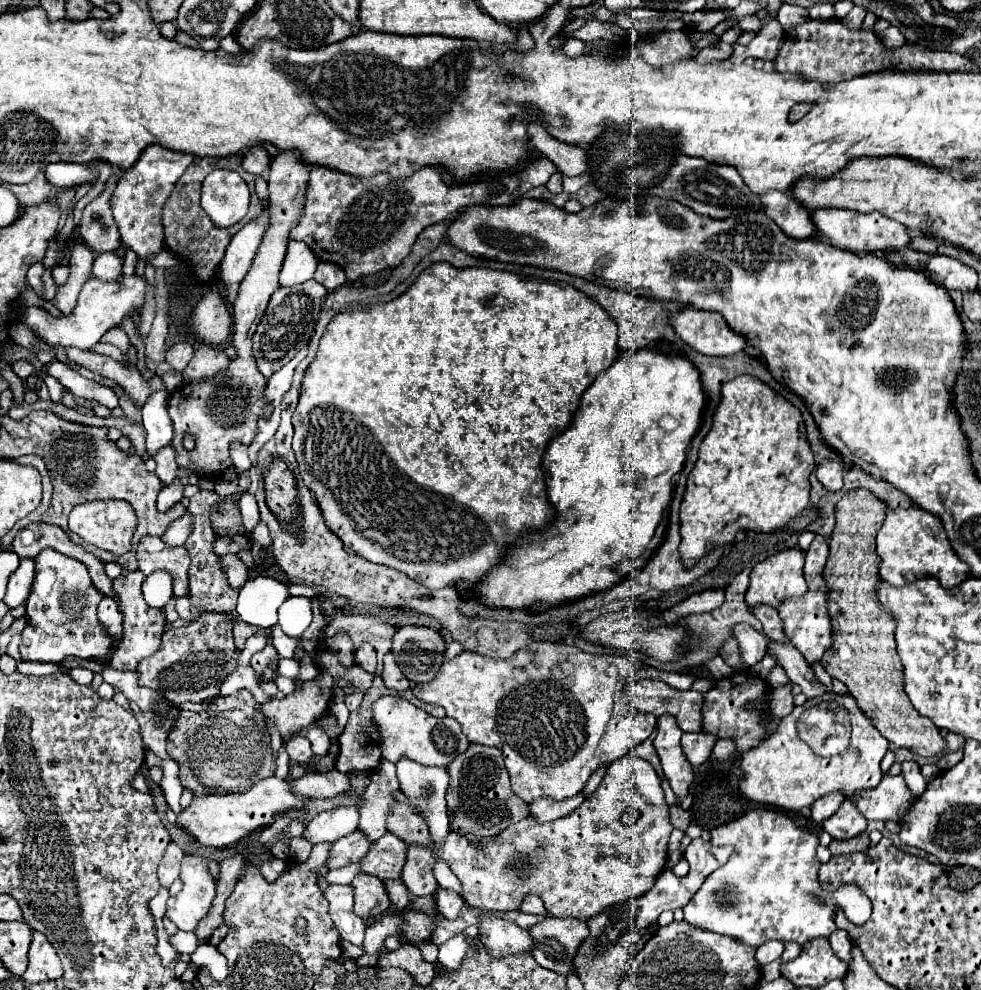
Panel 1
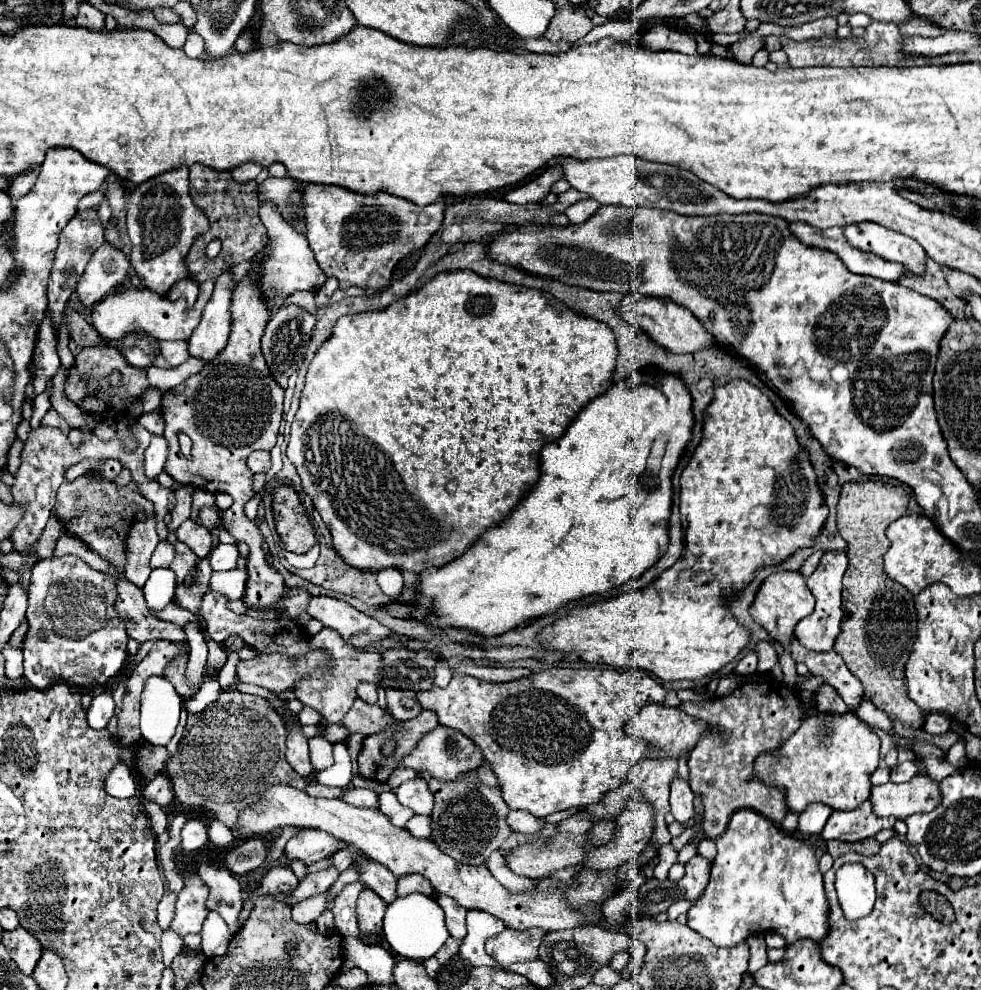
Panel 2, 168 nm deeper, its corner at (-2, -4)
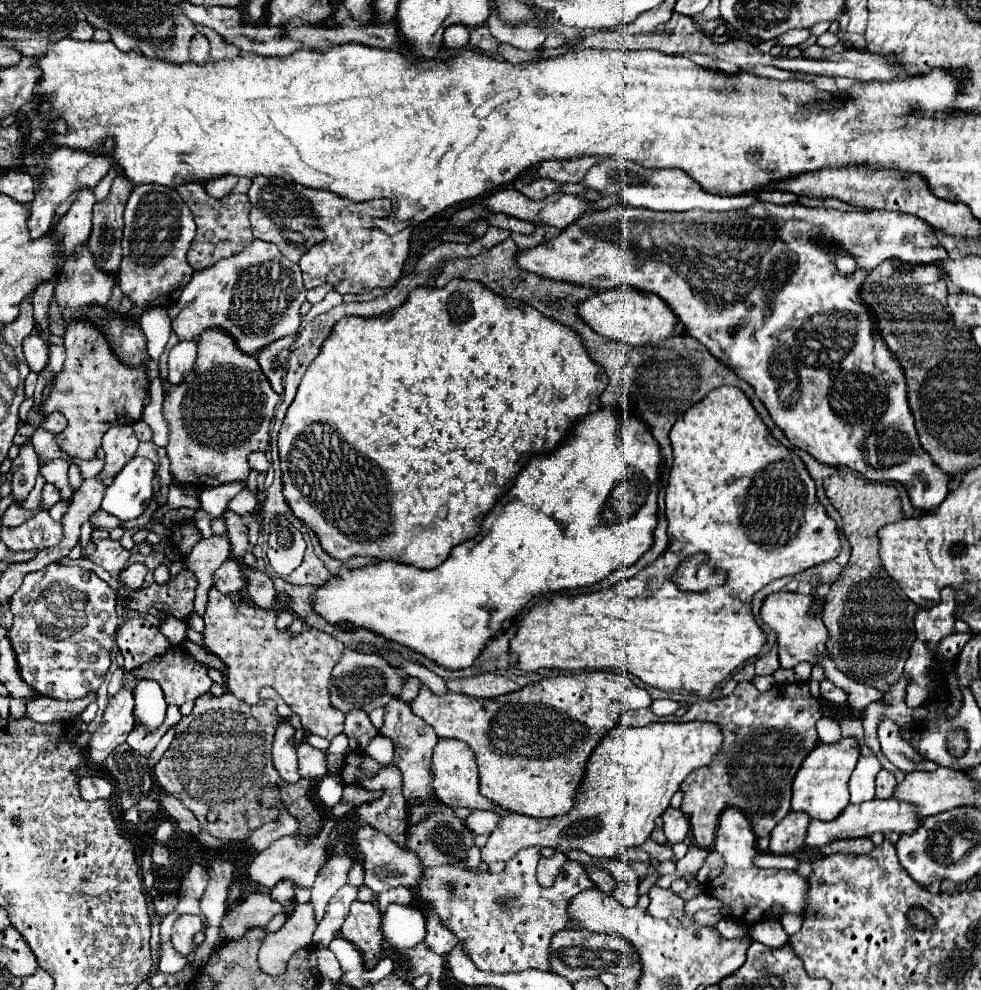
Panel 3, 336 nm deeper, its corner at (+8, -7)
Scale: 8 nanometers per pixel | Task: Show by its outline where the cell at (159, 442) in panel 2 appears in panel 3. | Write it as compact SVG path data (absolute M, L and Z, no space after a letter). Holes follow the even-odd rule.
M131 459L105 489L101 509L119 521L141 517L153 497L153 477L155 465L149 459Z

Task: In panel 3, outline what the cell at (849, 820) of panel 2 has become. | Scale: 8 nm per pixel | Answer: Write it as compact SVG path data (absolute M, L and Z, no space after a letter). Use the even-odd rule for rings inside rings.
M871 799L867 803L861 805L847 805L845 811L833 819L833 821L819 821L819 819L811 819L809 827L807 827L807 837L803 847L815 849L821 845L827 845L831 841L837 839L855 839L855 837L869 837L871 833L913 833L917 829L917 823L921 823L923 817L917 815L917 811L913 811L913 807L909 807L909 803L901 803L899 799Z

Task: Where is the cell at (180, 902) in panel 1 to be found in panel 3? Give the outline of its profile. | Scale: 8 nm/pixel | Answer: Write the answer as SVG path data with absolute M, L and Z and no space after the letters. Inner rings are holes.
M181 915L171 931L171 943L175 951L181 955L191 955L193 953L193 935L203 929L203 923L197 915Z

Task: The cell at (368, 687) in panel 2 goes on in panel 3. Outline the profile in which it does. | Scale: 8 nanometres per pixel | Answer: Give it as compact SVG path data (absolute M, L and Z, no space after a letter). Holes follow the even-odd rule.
M353 711L345 719L345 729L343 733L349 739L347 753L363 753L369 745L369 741L379 733L373 723L369 721L369 715L365 711Z

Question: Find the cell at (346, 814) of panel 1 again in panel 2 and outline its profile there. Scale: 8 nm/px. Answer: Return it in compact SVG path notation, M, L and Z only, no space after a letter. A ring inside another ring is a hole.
M301 830L297 836L293 836L285 846L285 856L289 860L297 858L305 864L323 860L333 856L339 850L339 840L335 836L329 836L323 830Z

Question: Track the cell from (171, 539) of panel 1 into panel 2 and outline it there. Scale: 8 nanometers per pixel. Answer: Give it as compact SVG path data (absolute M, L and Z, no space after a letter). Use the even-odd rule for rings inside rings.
M163 540L163 542L159 542L159 546L153 552L151 568L159 568L159 566L169 568L173 560L175 560L175 546L169 540Z

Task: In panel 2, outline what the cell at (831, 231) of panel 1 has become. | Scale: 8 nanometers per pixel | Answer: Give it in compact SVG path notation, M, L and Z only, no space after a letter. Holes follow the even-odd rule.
M875 222L843 226L843 234L851 242L851 246L873 252L889 262L901 262L915 276L921 276L925 270L925 250L905 234L893 232Z

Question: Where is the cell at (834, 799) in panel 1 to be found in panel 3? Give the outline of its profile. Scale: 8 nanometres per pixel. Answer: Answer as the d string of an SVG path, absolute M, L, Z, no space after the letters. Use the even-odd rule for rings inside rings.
M789 813L777 827L771 831L769 851L775 855L791 855L795 853L807 835L809 817L805 813Z

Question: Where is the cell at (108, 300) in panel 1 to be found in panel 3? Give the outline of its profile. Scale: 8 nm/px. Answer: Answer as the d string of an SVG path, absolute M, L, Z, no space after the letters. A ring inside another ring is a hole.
M255 239L249 247L245 247L241 253L221 259L211 267L205 267L201 271L195 271L191 281L187 283L185 291L177 299L173 307L169 307L169 317L173 323L173 331L181 341L185 339L197 339L201 331L205 329L221 329L227 335L233 337L237 343L237 349L241 349L245 355L257 355L261 347L267 347L269 343L283 339L285 335L295 335L301 323L299 307L305 301L307 289L301 281L301 269L299 265L291 263L281 255L277 245L265 243Z

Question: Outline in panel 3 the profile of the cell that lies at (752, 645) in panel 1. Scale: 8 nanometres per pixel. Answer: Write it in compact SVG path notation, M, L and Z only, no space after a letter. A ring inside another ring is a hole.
M775 649L755 661L757 675L773 675L777 669L779 669L779 657L777 657Z

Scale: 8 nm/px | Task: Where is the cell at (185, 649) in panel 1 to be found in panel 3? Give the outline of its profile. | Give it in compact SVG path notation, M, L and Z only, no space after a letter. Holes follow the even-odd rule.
M121 689L107 705L101 723L93 731L87 745L87 759L93 767L105 763L107 755L121 743L125 743L133 729L133 695L129 689Z

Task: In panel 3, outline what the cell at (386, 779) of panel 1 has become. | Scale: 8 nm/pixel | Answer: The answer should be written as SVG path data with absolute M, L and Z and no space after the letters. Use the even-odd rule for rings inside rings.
M335 855L327 861L325 867L321 867L317 881L311 889L311 903L315 907L317 923L325 915L325 907L327 907L329 899L337 893L337 889L341 889L347 883L347 875L349 875L351 865L353 865L353 861L347 855Z

